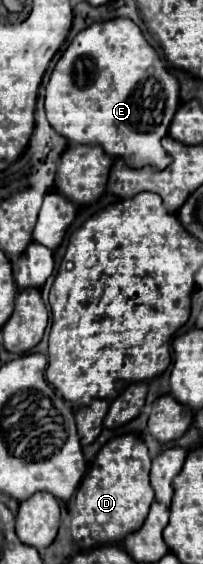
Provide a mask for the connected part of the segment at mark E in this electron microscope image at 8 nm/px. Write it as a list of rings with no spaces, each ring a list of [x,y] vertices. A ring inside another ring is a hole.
[[[130,18],[94,22],[78,32],[66,48],[66,54],[62,54],[54,66],[46,86],[46,116],[58,134],[78,144],[98,144],[106,154],[124,158],[130,168],[154,166],[156,170],[164,170],[172,162],[160,140],[166,136],[176,108],[178,80],[164,68],[156,50],[146,42],[140,28]]]

